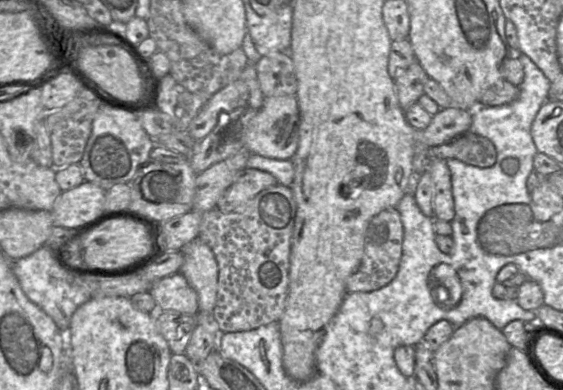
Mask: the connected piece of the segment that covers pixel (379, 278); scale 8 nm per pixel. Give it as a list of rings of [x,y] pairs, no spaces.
[[[397,207],[387,208],[374,216],[366,230],[361,264],[347,280],[347,293],[371,292],[388,285],[395,278],[399,269],[403,238],[403,224]]]

